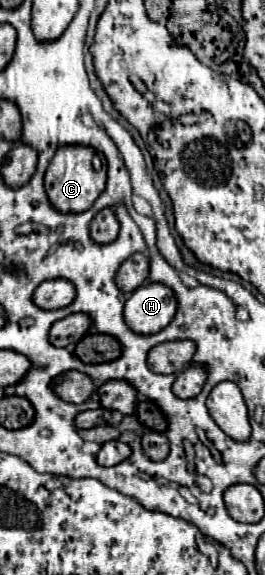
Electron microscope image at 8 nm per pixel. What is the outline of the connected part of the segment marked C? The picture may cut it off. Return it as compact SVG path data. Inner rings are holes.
M61 146L47 172L45 172L45 190L47 190L47 196L49 196L49 202L63 214L77 214L77 212L85 212L93 206L93 202L99 198L99 194L105 190L105 180L107 180L107 174L105 174L105 168L95 172L93 166L91 166L91 160L97 152L89 146Z

